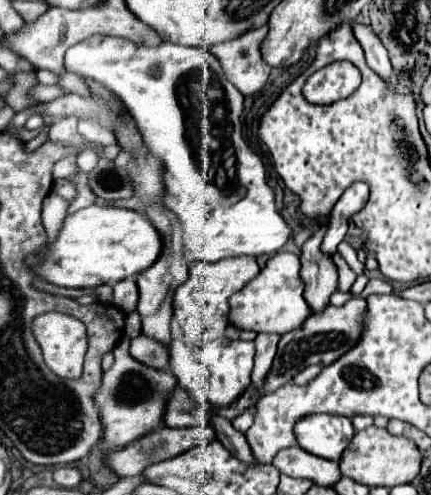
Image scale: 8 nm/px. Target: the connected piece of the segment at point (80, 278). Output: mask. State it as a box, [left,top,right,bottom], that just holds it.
[30,205,162,287]

